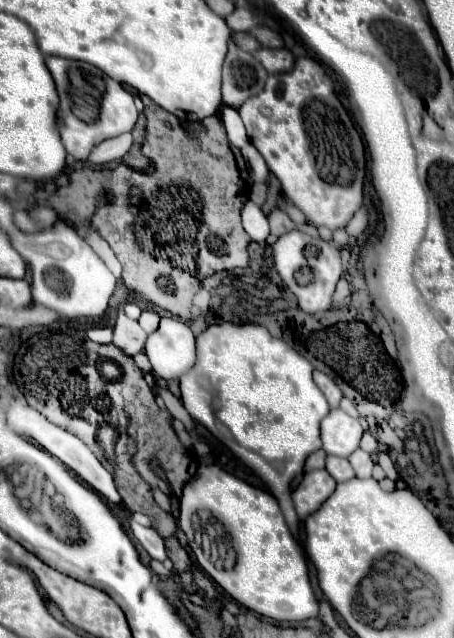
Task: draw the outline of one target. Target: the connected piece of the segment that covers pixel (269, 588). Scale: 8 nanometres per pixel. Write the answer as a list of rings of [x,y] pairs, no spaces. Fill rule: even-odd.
[[[217,465],[201,467],[197,477],[183,487],[179,527],[189,537],[189,545],[199,565],[243,607],[275,621],[307,621],[319,615],[319,599],[315,597],[309,581],[305,553],[291,533],[277,499],[269,491],[249,485]],[[193,509],[209,511],[225,525],[235,551],[233,567],[217,569],[205,555],[199,555],[201,547],[195,545],[193,539]]]

